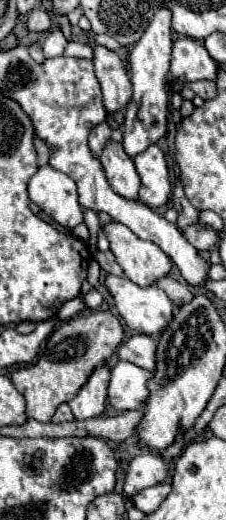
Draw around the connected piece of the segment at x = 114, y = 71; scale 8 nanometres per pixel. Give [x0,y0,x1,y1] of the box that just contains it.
[92,43,132,113]

